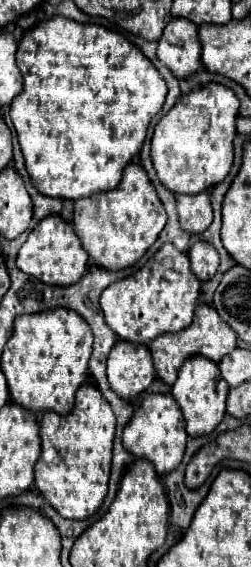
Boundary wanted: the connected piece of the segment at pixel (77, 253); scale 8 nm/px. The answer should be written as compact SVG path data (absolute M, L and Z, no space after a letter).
M48 215L44 217L28 235L26 243L20 247L16 265L28 273L38 277L40 281L48 285L72 285L78 281L86 269L88 269L88 251L82 247L82 241L78 241L78 235L74 233L72 225L66 223L60 215Z

